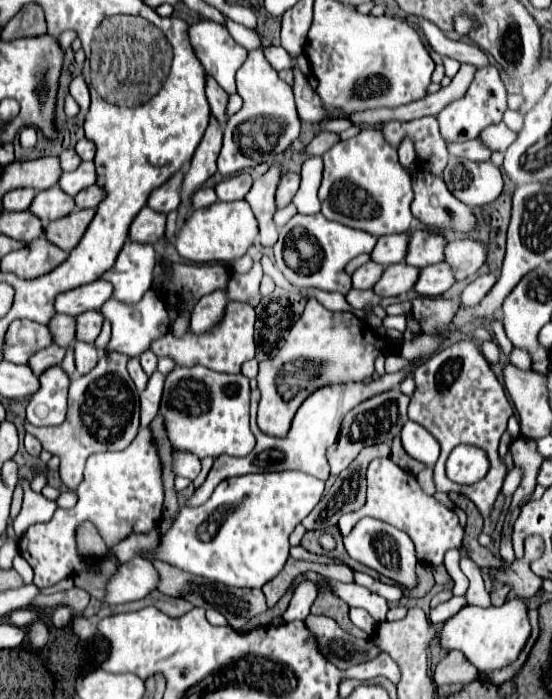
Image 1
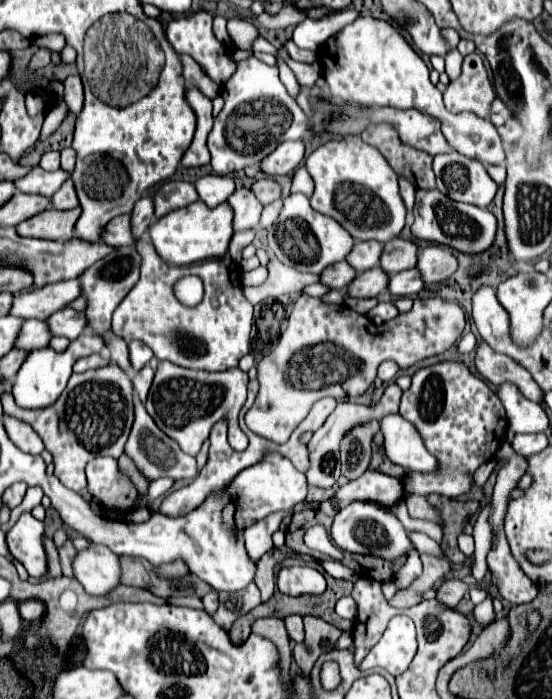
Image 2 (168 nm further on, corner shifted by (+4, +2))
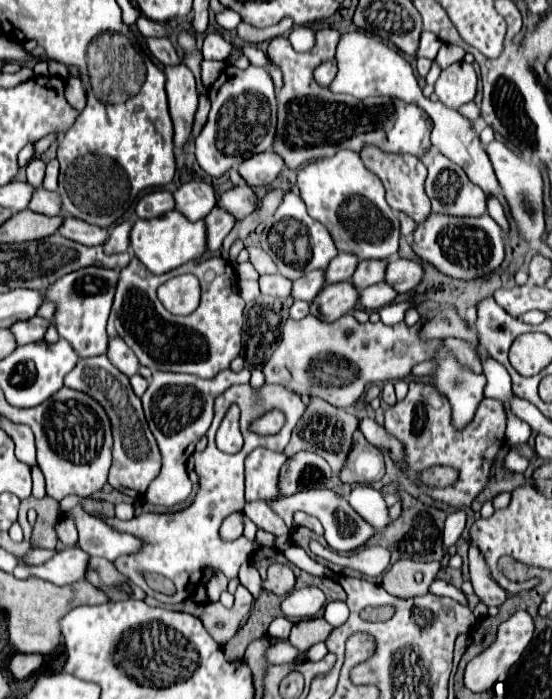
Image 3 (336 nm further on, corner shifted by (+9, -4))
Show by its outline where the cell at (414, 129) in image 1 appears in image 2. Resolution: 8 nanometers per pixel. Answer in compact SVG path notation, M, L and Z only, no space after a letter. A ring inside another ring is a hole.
M389 124L369 126L369 130L365 130L361 138L383 154L397 176L405 176L409 182L413 182L415 188L421 190L435 188L435 174L431 168L433 156L425 154L423 150L405 146Z

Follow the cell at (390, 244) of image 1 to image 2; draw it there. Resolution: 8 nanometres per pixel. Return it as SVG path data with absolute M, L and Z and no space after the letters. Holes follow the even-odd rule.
M355 242L353 250L345 256L345 260L355 268L355 272L365 272L373 266L379 264L379 256L381 256L381 244L379 242Z

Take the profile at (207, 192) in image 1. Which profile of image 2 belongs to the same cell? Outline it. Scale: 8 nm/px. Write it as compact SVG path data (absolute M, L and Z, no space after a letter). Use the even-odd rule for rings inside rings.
M165 182L159 192L153 194L153 202L155 202L155 216L161 218L177 208L189 206L193 202L197 202L197 192L195 186L189 182Z

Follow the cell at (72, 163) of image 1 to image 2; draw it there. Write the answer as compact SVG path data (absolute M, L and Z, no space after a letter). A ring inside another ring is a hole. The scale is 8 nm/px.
M45 152L45 154L41 156L39 166L41 166L43 170L47 170L47 172L57 170L57 168L59 168L59 152Z

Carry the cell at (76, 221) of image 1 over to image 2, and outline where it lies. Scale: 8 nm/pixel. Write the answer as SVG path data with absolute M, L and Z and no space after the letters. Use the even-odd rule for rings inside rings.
M43 210L41 214L35 214L33 218L27 218L25 222L17 224L17 234L29 236L29 238L45 238L45 240L69 240L73 236L75 222L79 218L81 210Z

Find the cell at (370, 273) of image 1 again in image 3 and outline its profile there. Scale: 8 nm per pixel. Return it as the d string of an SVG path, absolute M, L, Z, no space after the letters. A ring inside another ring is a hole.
M324 270L308 272L308 276L302 276L300 280L294 280L292 296L294 298L300 298L300 300L314 300L324 286L326 286Z

